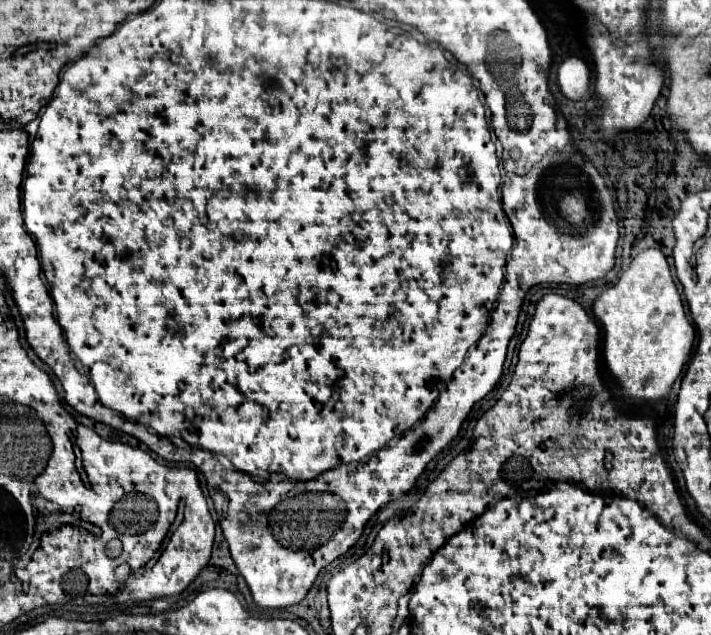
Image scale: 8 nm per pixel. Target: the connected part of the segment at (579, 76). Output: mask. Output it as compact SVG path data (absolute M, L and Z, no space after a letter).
M577 56L567 57L556 72L560 92L570 100L580 100L590 88L590 68Z

